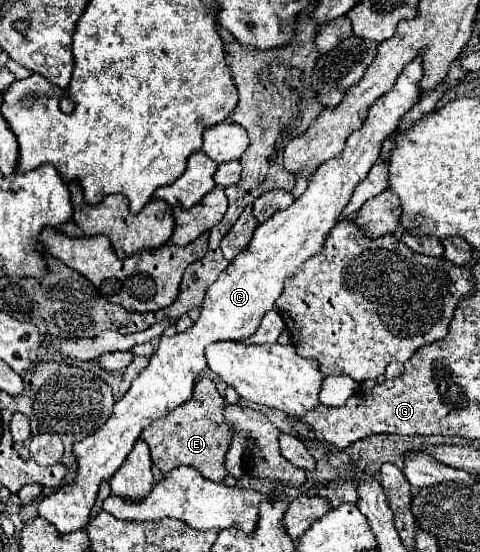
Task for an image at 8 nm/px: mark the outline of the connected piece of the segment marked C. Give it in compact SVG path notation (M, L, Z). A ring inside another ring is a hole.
M422 61L408 63L392 91L376 99L362 127L348 135L344 151L338 157L322 163L312 173L308 179L308 189L290 207L276 211L276 215L256 227L250 245L208 287L198 321L184 333L160 337L158 349L152 355L148 367L132 381L128 393L114 405L114 413L106 425L74 445L80 467L76 481L72 485L60 487L52 495L42 497L38 505L40 517L50 521L60 533L86 529L100 481L110 479L118 471L144 427L168 415L168 411L190 399L196 377L208 367L208 361L204 359L204 347L216 341L242 341L252 335L260 327L262 317L274 309L284 283L296 275L296 271L312 255L318 255L322 251L324 239L340 221L340 213L350 203L354 189L368 177L372 165L378 161L382 141L396 129L396 123L406 115L406 111L410 111L420 101L422 75Z

